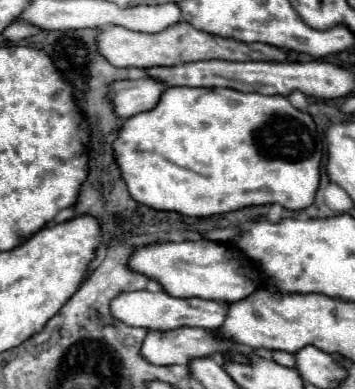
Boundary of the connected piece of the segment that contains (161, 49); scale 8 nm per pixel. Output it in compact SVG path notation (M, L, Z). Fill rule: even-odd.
M177 23L173 27L167 27L161 33L137 33L129 31L125 27L107 27L99 33L97 39L99 53L115 67L175 67L183 63L193 63L193 61L211 61L211 59L221 59L221 61L287 61L287 51L265 45L265 43L241 43L235 39L223 39L223 37L213 37L205 31L195 29L191 23Z

